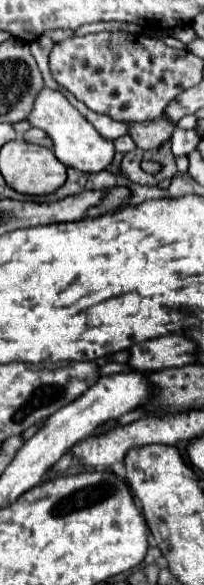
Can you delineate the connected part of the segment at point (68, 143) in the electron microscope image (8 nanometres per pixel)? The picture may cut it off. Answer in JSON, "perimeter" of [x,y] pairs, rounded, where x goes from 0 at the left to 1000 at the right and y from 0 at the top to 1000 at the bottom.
{"perimeter":[[[211,149],[172,166],[172,176],[152,193],[132,197],[132,207],[152,210],[152,217],[191,217],[260,234],[270,268],[328,285],[368,285],[417,296],[466,296],[485,289],[525,289],[534,279],[554,275],[554,265],[564,265],[554,244],[505,241],[466,227],[456,214],[309,166],[299,156]]]}

